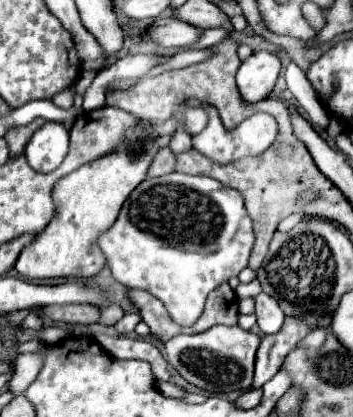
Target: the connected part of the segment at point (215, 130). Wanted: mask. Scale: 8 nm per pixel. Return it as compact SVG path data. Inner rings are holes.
M208 106L206 110L210 114L210 122L208 122L208 126L200 134L194 136L194 148L198 152L202 152L204 156L212 158L218 164L228 164L228 162L240 160L244 156L256 156L256 154L264 152L276 140L276 136L278 136L278 124L276 124L274 116L270 116L266 112L258 112L258 114L250 116L236 130L226 132L226 128L222 126L222 120L218 116L218 110L214 110L212 106Z

